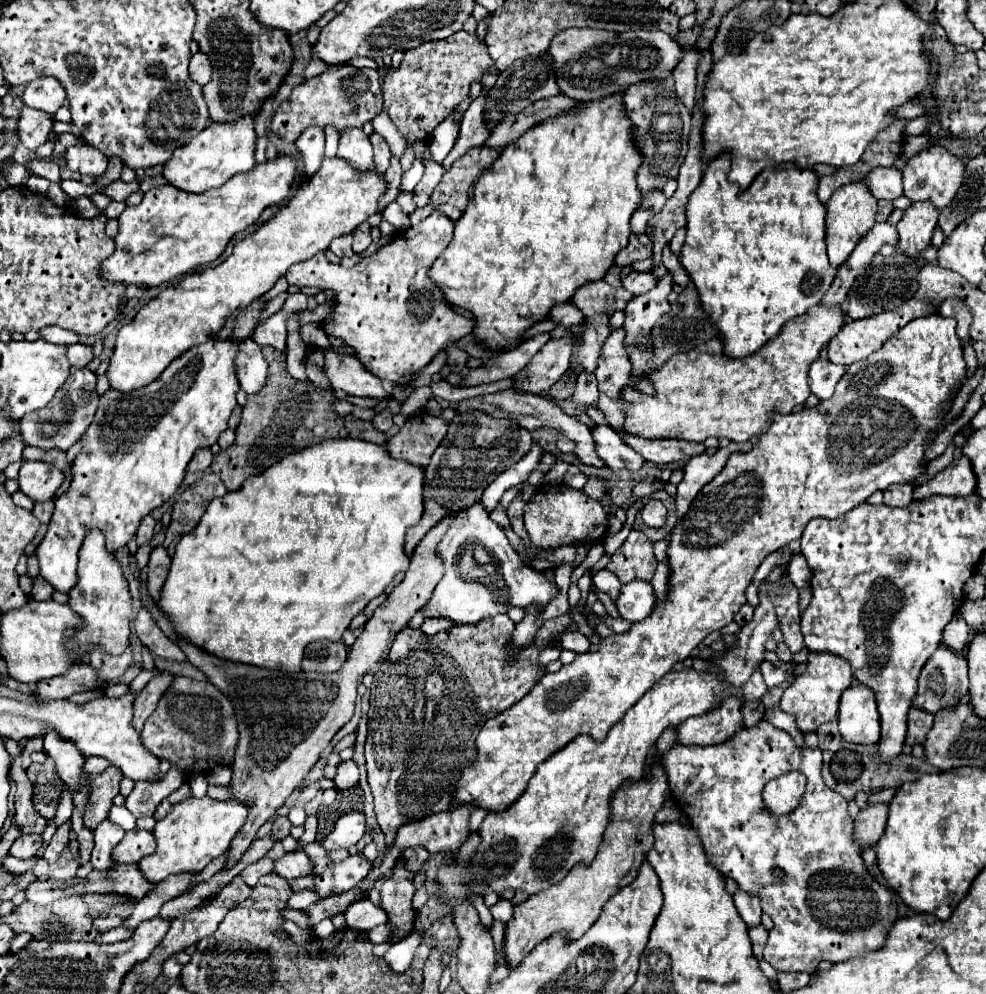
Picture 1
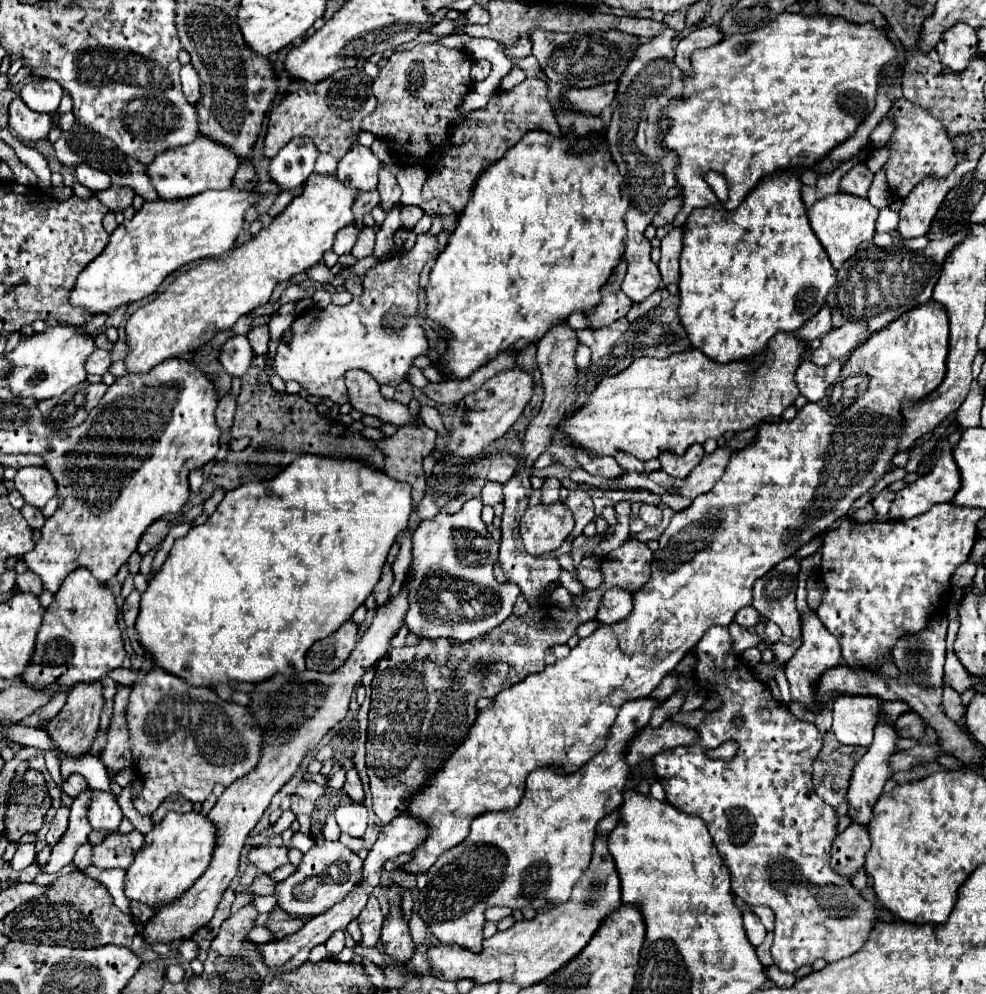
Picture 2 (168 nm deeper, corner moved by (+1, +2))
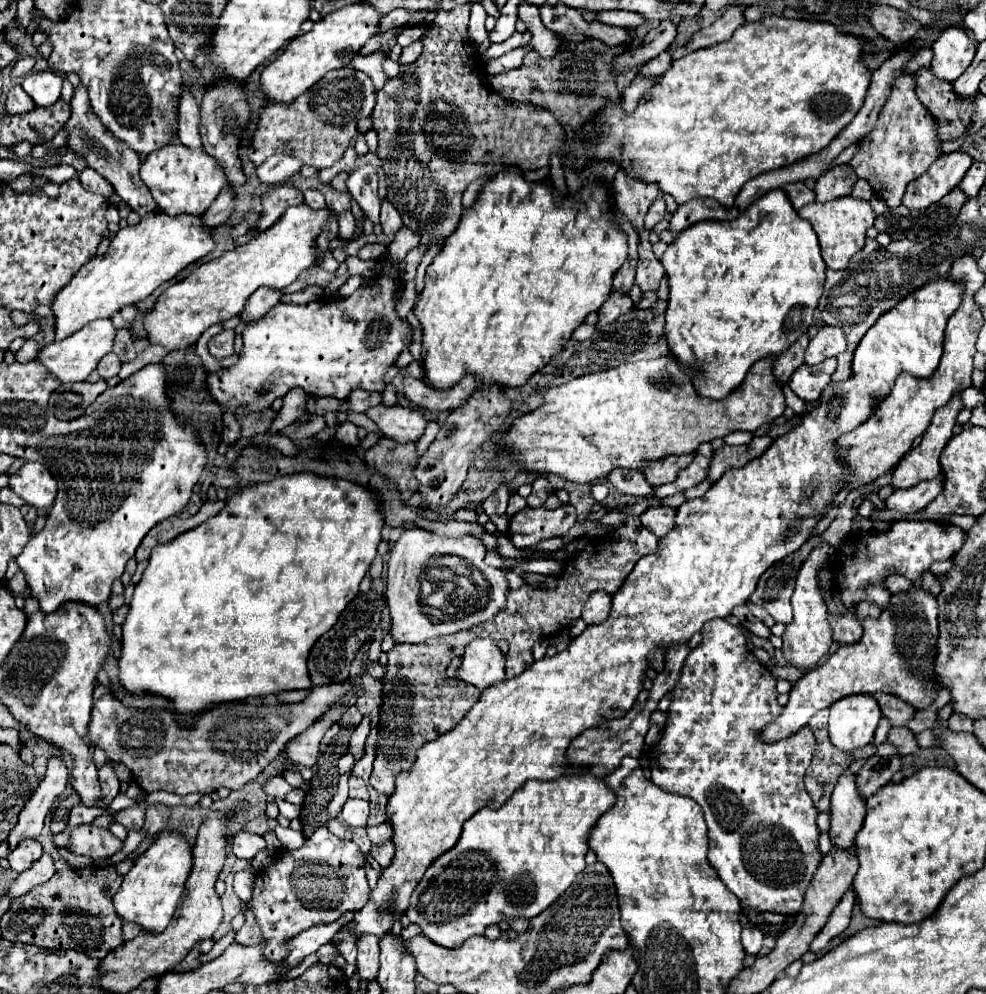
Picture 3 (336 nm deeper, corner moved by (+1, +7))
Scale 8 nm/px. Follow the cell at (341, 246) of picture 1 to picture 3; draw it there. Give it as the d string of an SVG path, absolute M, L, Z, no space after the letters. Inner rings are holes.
M341 212L339 214L339 238L349 240L355 232L355 218L351 212Z

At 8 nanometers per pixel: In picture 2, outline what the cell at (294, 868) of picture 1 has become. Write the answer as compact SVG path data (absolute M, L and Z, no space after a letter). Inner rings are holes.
M259 845L259 847L251 849L249 861L253 865L257 865L263 873L271 875L273 871L277 871L279 867L289 863L287 847L285 845Z

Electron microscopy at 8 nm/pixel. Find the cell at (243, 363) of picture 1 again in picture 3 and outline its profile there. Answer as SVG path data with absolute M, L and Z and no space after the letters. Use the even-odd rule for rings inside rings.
M221 330L219 334L215 334L209 340L209 354L217 360L229 358L233 354L233 340L235 340L235 332L233 330Z

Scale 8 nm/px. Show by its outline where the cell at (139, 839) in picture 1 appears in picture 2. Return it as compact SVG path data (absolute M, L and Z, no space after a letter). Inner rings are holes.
M141 831L111 833L93 847L93 865L97 865L99 869L127 869L135 859L137 851L143 847L143 841L145 835Z

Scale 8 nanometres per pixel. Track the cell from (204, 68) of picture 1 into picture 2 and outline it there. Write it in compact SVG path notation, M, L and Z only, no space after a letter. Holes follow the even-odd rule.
M187 63L187 65L181 67L181 83L183 83L183 93L185 93L187 101L197 103L199 89L201 89L201 81L199 81L197 69L191 63Z

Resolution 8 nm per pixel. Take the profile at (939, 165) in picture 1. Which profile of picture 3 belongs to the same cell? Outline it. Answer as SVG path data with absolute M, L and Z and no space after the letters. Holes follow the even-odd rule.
M903 74L893 82L891 94L879 112L875 128L859 142L857 154L849 160L855 174L867 180L877 196L881 196L889 208L897 208L909 182L917 180L939 156L937 124L919 98L915 96L913 74Z

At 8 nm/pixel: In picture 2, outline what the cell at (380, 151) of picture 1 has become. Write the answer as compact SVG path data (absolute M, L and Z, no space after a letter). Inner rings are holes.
M381 165L379 169L379 195L381 195L381 207L387 211L389 207L393 207L395 203L399 203L399 197L401 197L401 189L397 185L397 179L395 175L385 167Z

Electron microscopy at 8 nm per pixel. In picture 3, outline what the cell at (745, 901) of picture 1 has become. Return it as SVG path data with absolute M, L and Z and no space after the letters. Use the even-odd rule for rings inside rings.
M747 926L747 928L743 928L741 942L743 942L745 954L757 956L759 950L761 950L761 940L763 940L763 936L765 936L765 934L763 934L757 926Z

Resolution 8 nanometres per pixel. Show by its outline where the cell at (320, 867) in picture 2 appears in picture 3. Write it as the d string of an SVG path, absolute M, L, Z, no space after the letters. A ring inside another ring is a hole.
M317 828L313 836L305 838L305 844L293 852L279 850L275 856L275 862L267 868L257 870L255 874L255 886L251 896L251 908L255 914L255 920L261 928L263 936L263 958L269 962L283 962L289 956L289 950L285 948L285 942L301 934L303 930L315 926L315 924L329 924L339 920L347 912L357 912L365 906L369 900L369 884L365 876L365 858L355 842L347 842L331 834L327 828Z

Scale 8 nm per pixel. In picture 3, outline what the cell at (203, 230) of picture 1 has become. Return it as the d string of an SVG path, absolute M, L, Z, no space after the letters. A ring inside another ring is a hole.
M155 212L155 216L141 220L137 226L121 228L111 240L107 254L83 264L73 280L55 296L51 306L55 314L55 340L65 340L97 318L111 318L123 306L135 306L213 248L211 232L201 226L199 216L171 218Z

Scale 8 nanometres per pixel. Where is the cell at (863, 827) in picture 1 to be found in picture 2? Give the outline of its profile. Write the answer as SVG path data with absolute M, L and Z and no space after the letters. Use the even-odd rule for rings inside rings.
M851 823L833 841L831 865L835 865L839 873L853 877L853 873L865 865L865 853L869 851L869 847L871 847L871 837L867 825Z

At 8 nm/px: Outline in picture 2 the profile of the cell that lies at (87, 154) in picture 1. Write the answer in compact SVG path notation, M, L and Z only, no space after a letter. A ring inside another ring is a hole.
M85 163L75 167L75 177L81 185L85 185L91 191L101 191L101 189L107 189L111 185L111 179L103 171L99 171L95 167L89 167Z

